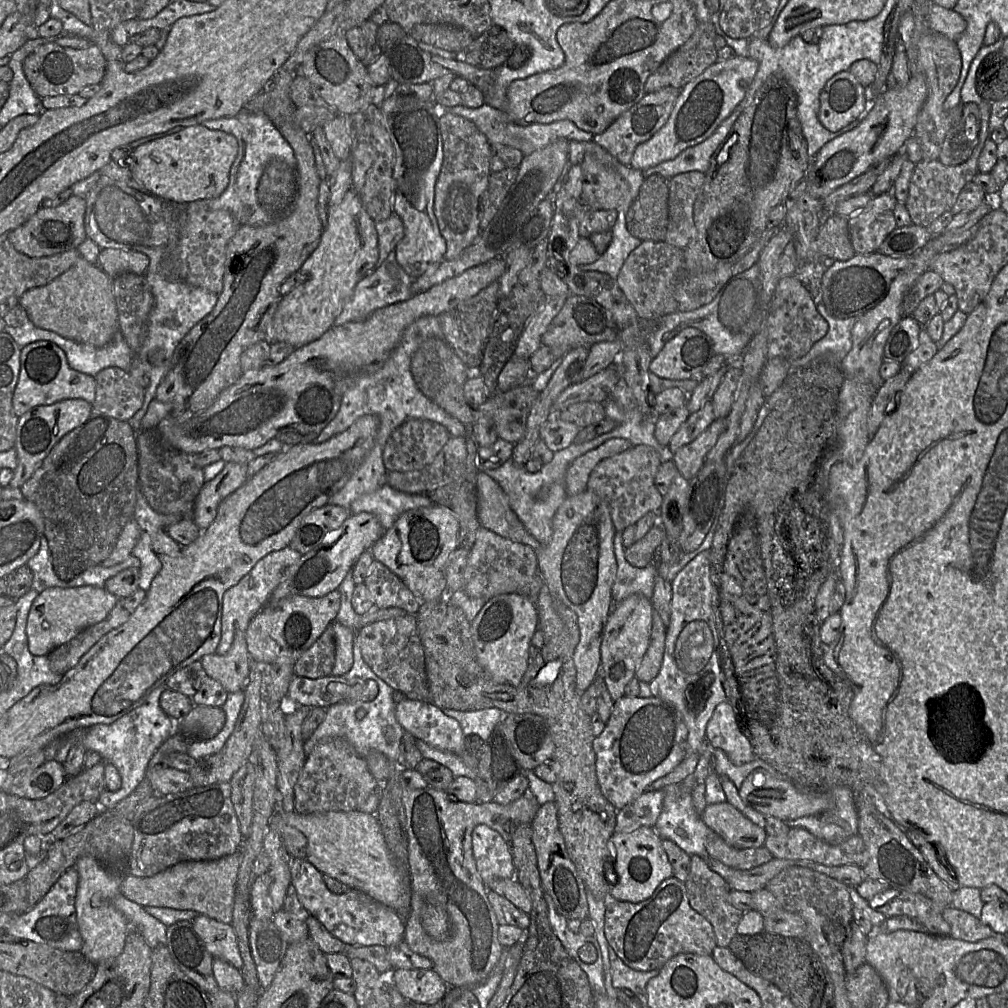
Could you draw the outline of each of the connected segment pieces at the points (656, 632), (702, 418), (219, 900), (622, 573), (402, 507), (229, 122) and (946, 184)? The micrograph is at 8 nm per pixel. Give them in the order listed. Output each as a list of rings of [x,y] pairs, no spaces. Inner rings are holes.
[[[653,610],[650,643],[635,673],[639,681],[650,683],[658,675],[664,657],[666,629],[660,614]]]
[[[708,400],[698,411],[690,414],[672,436],[668,445],[670,450],[675,453],[681,447],[694,441],[708,429],[715,419],[712,400]]]
[[[241,847],[214,860],[184,860],[149,877],[126,873],[120,894],[142,907],[155,906],[192,910],[223,923],[232,922],[236,879],[241,862]]]
[[[620,532],[615,535],[614,550],[618,570],[612,588],[612,599],[617,604],[634,594],[641,594],[651,599],[655,580],[659,574],[658,564],[652,563],[645,568],[636,568],[629,564],[625,558],[626,549],[623,546],[623,538],[620,538]]]
[[[385,484],[376,491],[364,494],[353,501],[349,512],[350,514],[361,512],[373,514],[386,531],[406,511],[431,505],[433,502],[425,494],[405,494]]]
[[[244,109],[231,117],[206,120],[202,126],[233,135],[238,152],[229,172],[226,189],[216,198],[188,203],[189,208],[229,211],[241,225],[266,225],[289,213],[298,193],[298,167],[294,151],[281,132],[264,113]]]
[[[983,101],[978,106],[981,114],[979,141],[974,148],[972,155],[966,162],[954,166],[944,165],[939,159],[916,163],[915,170],[909,183],[908,198],[905,202],[905,206],[914,224],[928,227],[941,214],[950,211],[963,187],[967,183],[973,181],[975,175],[979,172],[978,158],[986,140],[991,134],[989,131],[991,103]]]

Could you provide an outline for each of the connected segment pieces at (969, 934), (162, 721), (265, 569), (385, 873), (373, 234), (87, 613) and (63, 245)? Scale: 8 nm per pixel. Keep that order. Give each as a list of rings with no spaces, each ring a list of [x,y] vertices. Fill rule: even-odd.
[[[946,906],[942,916],[950,925],[950,937],[954,939],[977,942],[995,935],[993,930],[978,918],[952,906]]]
[[[165,683],[152,690],[146,700],[111,724],[96,724],[83,730],[82,745],[86,751],[97,752],[101,762],[113,764],[120,776],[121,787],[115,792],[104,789],[97,803],[101,809],[111,809],[130,795],[145,776],[148,762],[156,749],[175,732],[175,722],[159,705]]]
[[[289,546],[270,552],[261,558],[236,585],[226,590],[222,601],[221,636],[214,654],[225,655],[229,651],[238,631],[246,631],[250,620],[266,605],[270,594],[285,576],[286,571],[300,557],[301,554]]]
[[[278,810],[271,816],[269,827],[277,831],[292,858],[310,862],[323,875],[328,875],[381,902],[406,919],[411,910],[412,888],[409,870],[398,871],[390,860],[389,851],[375,814],[360,811],[338,811],[299,814]]]
[[[354,189],[338,205],[329,205],[327,226],[316,249],[300,268],[302,283],[282,297],[268,327],[269,343],[286,342],[299,348],[320,338],[333,325],[357,283],[374,268],[379,258],[376,222],[366,212]]]
[[[49,587],[38,593],[31,604],[26,622],[29,652],[34,656],[48,655],[56,647],[74,638],[83,629],[101,622],[118,603],[114,594],[104,587]]]
[[[71,194],[63,203],[52,208],[39,208],[22,225],[6,234],[13,248],[28,257],[45,257],[71,249],[76,249],[86,238],[84,214],[86,198]]]

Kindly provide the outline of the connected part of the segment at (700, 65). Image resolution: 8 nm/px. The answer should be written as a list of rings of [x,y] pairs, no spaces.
[[[698,22],[691,37],[648,77],[645,93],[653,93],[668,86],[682,89],[701,75],[718,61],[714,45],[716,35],[712,23]]]

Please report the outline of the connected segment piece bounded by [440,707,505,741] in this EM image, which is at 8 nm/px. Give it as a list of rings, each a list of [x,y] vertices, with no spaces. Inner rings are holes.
[[[496,707],[483,708],[478,710],[460,711],[449,708],[440,708],[443,713],[456,719],[463,731],[464,736],[470,734],[479,735],[487,741],[505,713]]]

